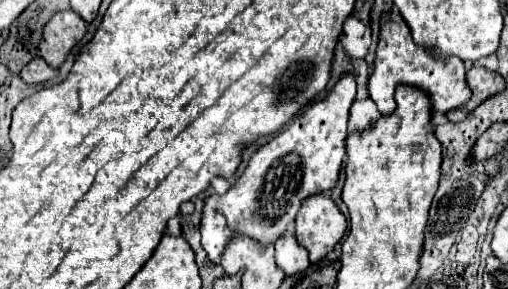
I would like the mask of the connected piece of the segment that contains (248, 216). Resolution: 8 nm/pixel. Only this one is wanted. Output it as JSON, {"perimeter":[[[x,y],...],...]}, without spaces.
{"perimeter":[[[345,72],[323,100],[301,110],[249,158],[247,168],[225,194],[205,198],[199,230],[201,246],[211,262],[219,262],[227,240],[239,232],[261,244],[275,242],[287,226],[293,224],[295,214],[307,196],[333,190],[345,158],[347,120],[353,100],[355,78]]]}

